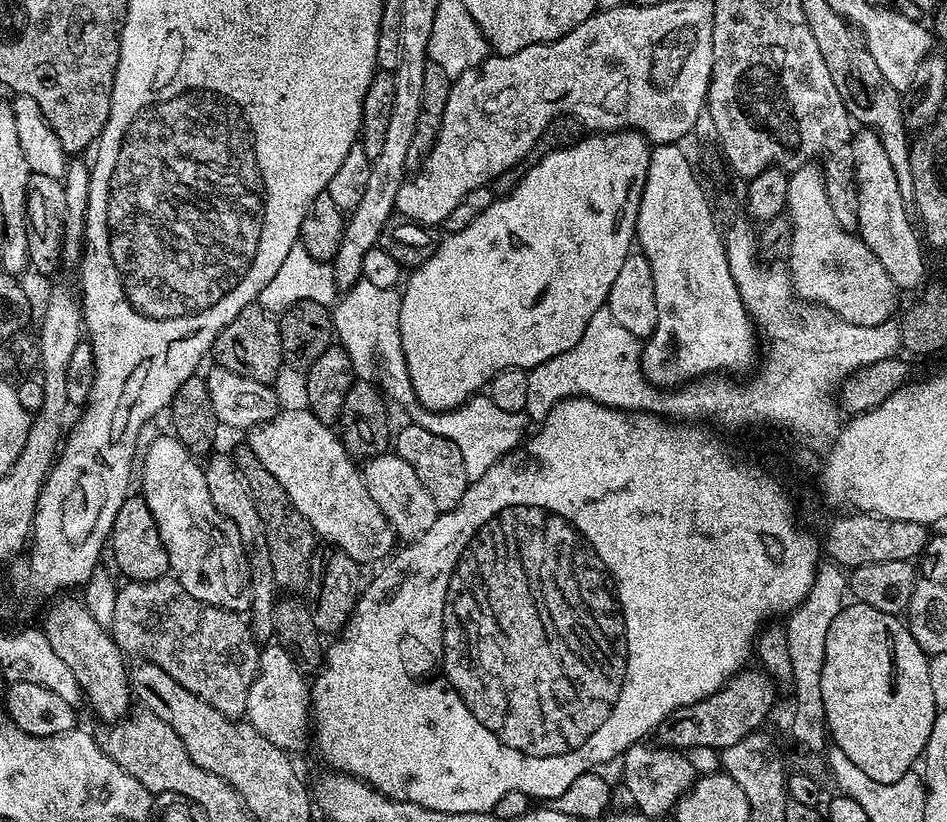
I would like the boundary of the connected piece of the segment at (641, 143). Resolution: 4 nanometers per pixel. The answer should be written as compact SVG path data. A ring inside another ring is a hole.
M625 130L588 135L592 136L586 137L585 140L577 139L555 150L545 151L543 153L545 156L529 172L527 170L523 173L520 184L512 193L493 199L492 205L482 214L478 214L478 218L474 218L474 222L470 222L466 230L445 235L443 237L445 240L435 245L430 259L413 271L416 273L409 278L408 285L406 280L400 296L401 344L416 403L421 407L434 412L450 411L461 404L467 404L498 373L505 372L507 368L531 370L539 364L546 363L550 358L570 350L576 345L578 338L582 338L590 318L594 318L598 309L607 305L610 286L614 278L618 278L622 262L626 262L626 258L634 248L638 206L642 202L642 190L646 186L652 148L641 132Z

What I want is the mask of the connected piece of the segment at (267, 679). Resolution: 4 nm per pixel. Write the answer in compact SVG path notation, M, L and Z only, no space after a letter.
M268 642L260 648L260 670L256 673L246 698L246 720L262 738L285 750L300 748L304 735L310 732L310 684L299 672L298 661L279 642Z

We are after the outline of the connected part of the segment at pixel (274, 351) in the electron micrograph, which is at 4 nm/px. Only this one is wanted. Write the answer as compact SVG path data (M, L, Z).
M256 302L246 305L237 316L240 320L234 318L236 324L230 321L225 326L228 332L222 329L216 335L216 340L212 343L211 355L216 356L215 363L219 367L246 378L254 378L259 384L271 385L272 379L279 374L280 368L285 367L277 317L261 308Z

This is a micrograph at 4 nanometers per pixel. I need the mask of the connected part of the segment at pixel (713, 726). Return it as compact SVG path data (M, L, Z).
M749 667L731 676L723 688L685 708L674 710L656 727L655 739L665 748L716 748L723 750L742 742L761 727L768 711L776 704L777 685L771 676L759 667Z

